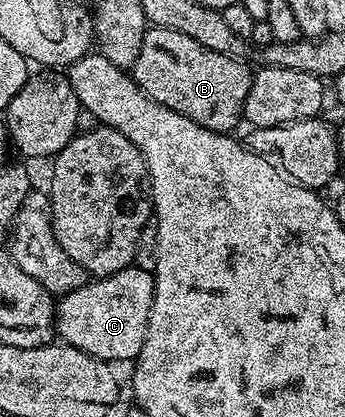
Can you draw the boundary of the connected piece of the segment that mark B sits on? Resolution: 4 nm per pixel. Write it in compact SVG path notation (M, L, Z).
M147 26L132 78L152 101L186 115L204 129L230 133L235 130L238 119L240 123L243 118L242 106L252 78L251 68L246 68L242 61L233 55L204 49L200 41L192 41L185 33L176 33L176 29Z

